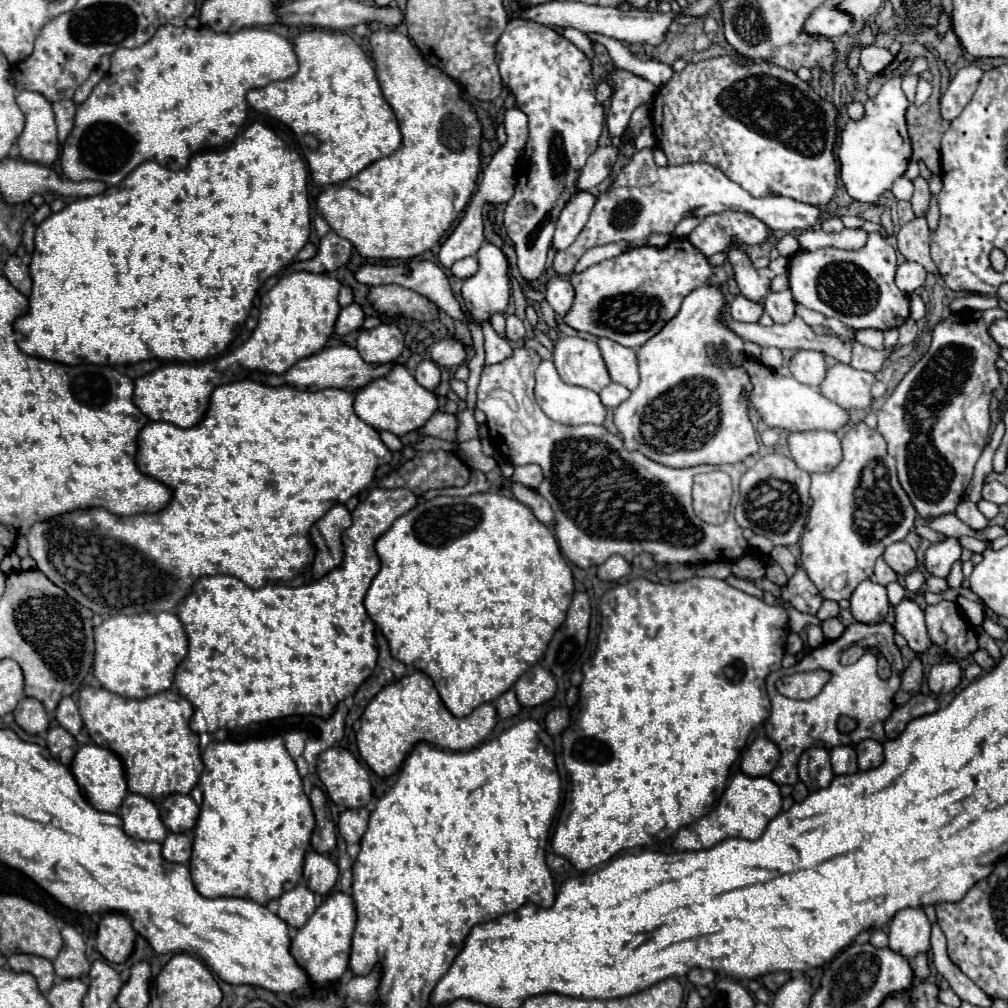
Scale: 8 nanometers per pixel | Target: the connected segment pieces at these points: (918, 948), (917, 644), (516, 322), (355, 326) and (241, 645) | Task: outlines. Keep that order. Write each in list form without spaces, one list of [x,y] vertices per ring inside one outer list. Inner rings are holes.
[[[904,908],[890,922],[890,950],[916,958],[930,950],[930,922],[922,908]]]
[[[904,598],[896,608],[896,632],[902,634],[908,642],[908,646],[916,652],[916,654],[924,654],[930,646],[932,640],[928,636],[926,624],[924,624],[924,612],[920,610],[920,606],[914,600]]]
[[[518,316],[506,318],[506,336],[510,342],[520,342],[524,338],[524,324]]]
[[[350,304],[346,308],[342,308],[338,322],[336,322],[336,334],[348,334],[354,330],[360,330],[364,322],[364,312],[360,308],[360,304]]]
[[[408,488],[370,490],[368,498],[354,510],[352,526],[342,536],[342,566],[318,582],[300,588],[270,584],[254,590],[234,576],[206,576],[192,586],[192,594],[178,608],[190,646],[188,656],[176,670],[174,684],[194,706],[190,728],[196,734],[214,734],[216,730],[232,730],[286,716],[326,718],[346,696],[360,688],[378,660],[374,622],[364,608],[364,596],[380,572],[380,558],[374,546],[394,520],[416,508],[416,504],[418,498]]]

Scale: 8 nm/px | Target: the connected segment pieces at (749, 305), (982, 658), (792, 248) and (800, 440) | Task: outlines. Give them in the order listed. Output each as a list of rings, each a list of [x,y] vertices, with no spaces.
[[[736,296],[730,302],[730,316],[738,322],[746,322],[746,324],[754,324],[762,318],[764,308],[762,304],[754,304],[752,300],[746,300],[744,296]]]
[[[976,650],[976,652],[972,654],[972,658],[974,658],[974,662],[980,664],[984,670],[992,670],[992,668],[994,668],[994,658],[992,658],[988,652],[984,652],[984,650]]]
[[[786,235],[777,242],[776,247],[781,256],[790,258],[798,251],[799,244],[796,238]]]
[[[794,432],[788,436],[788,448],[798,468],[808,474],[832,472],[842,460],[842,444],[834,432]]]

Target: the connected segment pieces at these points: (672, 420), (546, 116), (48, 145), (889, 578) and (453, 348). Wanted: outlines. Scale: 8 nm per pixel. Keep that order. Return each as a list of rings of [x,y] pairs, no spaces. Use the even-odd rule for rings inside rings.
[[[708,284],[708,286],[696,288],[694,292],[690,292],[690,296],[686,296],[686,300],[682,302],[678,314],[670,322],[666,322],[662,332],[652,336],[646,344],[642,344],[636,350],[636,356],[638,356],[638,362],[640,362],[640,384],[630,394],[630,398],[624,400],[614,410],[614,424],[620,430],[620,434],[624,438],[624,446],[628,450],[640,450],[650,460],[660,462],[660,464],[670,466],[670,468],[690,468],[690,466],[698,466],[698,464],[718,464],[718,466],[722,466],[722,464],[736,464],[736,462],[742,462],[748,456],[758,454],[758,448],[760,448],[758,446],[758,436],[756,436],[754,424],[752,424],[750,414],[748,414],[748,410],[750,410],[750,376],[746,376],[746,368],[742,368],[744,342],[742,342],[740,336],[734,336],[734,332],[730,332],[730,328],[726,328],[726,324],[722,324],[722,320],[718,320],[718,316],[722,316],[722,312],[726,308],[728,308],[728,300],[726,300],[726,294],[724,294],[724,286]],[[710,344],[714,344],[714,348],[718,348],[722,352],[722,356],[708,356],[706,346],[710,346]]]
[[[510,20],[506,30],[496,42],[496,64],[500,68],[502,84],[516,98],[516,108],[528,116],[528,142],[524,148],[526,170],[522,170],[524,182],[516,184],[516,194],[508,202],[504,212],[504,228],[514,242],[516,264],[526,282],[534,282],[546,270],[546,252],[554,236],[554,224],[566,202],[578,192],[576,180],[586,164],[588,156],[598,148],[598,138],[602,134],[604,108],[596,102],[596,86],[592,78],[590,58],[576,48],[570,40],[558,34],[554,28],[532,22],[532,20]]]
[[[30,90],[20,92],[16,96],[16,102],[26,116],[26,126],[18,138],[20,156],[28,162],[50,166],[58,158],[52,104],[42,94]]]
[[[878,558],[876,566],[874,566],[874,578],[872,580],[886,586],[890,582],[898,582],[898,574],[884,562],[884,558]]]
[[[448,338],[448,340],[438,340],[434,342],[430,348],[430,358],[440,364],[440,366],[448,366],[448,368],[456,368],[460,364],[464,364],[466,360],[466,348],[460,340],[456,338]]]

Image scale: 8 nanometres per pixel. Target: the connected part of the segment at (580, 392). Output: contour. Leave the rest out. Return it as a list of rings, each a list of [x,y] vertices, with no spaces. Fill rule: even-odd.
[[[544,360],[536,370],[536,400],[548,418],[566,426],[582,426],[582,424],[600,426],[606,420],[606,406],[602,404],[600,396],[588,388],[570,386],[562,382],[552,360]]]

